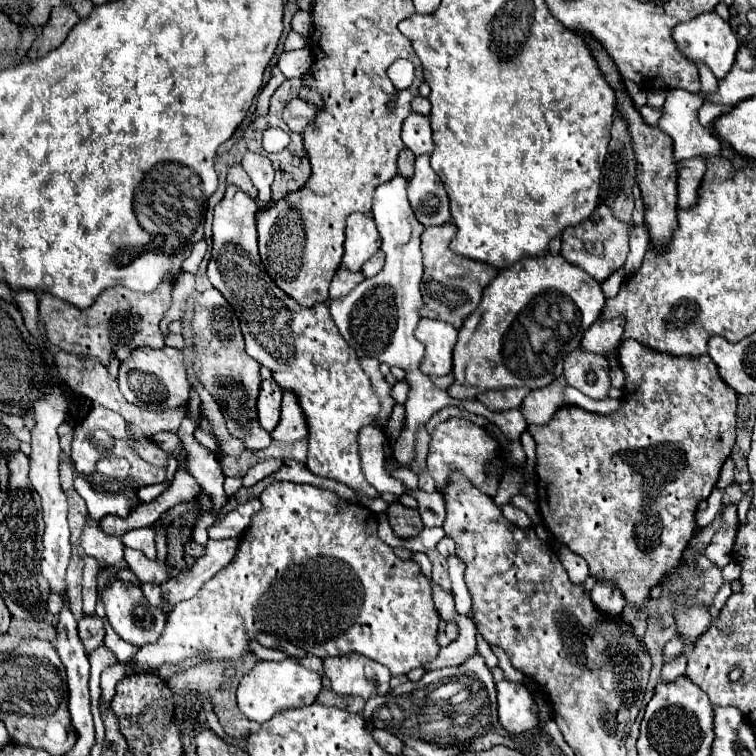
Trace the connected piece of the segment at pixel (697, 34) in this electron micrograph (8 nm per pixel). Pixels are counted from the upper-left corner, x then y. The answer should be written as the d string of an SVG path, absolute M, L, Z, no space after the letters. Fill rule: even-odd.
M701 13L699 17L693 17L691 21L679 23L673 29L673 39L677 41L677 45L685 57L693 59L695 63L705 61L717 79L723 79L731 71L731 65L735 63L735 53L739 49L737 35L731 29L729 21L721 19L717 13Z

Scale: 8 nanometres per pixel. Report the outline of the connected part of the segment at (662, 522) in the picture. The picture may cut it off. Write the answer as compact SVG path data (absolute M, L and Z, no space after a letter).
M623 341L619 347L619 363L625 369L625 387L621 395L621 407L615 413L601 415L591 413L581 407L565 405L553 413L553 419L545 425L529 425L527 431L537 441L537 505L539 515L543 517L543 523L549 527L549 531L555 535L555 539L563 545L567 545L573 553L581 555L591 575L597 581L611 581L615 583L623 595L625 601L633 607L641 609L643 603L649 599L649 589L657 585L669 571L673 571L679 565L681 553L691 541L691 537L697 531L695 523L695 511L697 503L701 499L707 499L713 491L713 485L719 477L719 471L727 457L731 455L731 449L735 445L735 409L737 409L737 393L719 377L717 365L711 361L709 355L703 357L671 357L669 353L655 353L655 349L647 349L647 345L639 345L639 341Z

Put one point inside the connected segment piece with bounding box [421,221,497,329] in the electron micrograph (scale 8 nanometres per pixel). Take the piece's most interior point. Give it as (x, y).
(451, 301)

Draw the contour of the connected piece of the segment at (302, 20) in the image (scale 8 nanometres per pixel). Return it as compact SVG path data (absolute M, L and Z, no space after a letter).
M297 11L293 21L291 21L291 27L299 35L309 35L309 31L311 31L311 13L309 11Z

